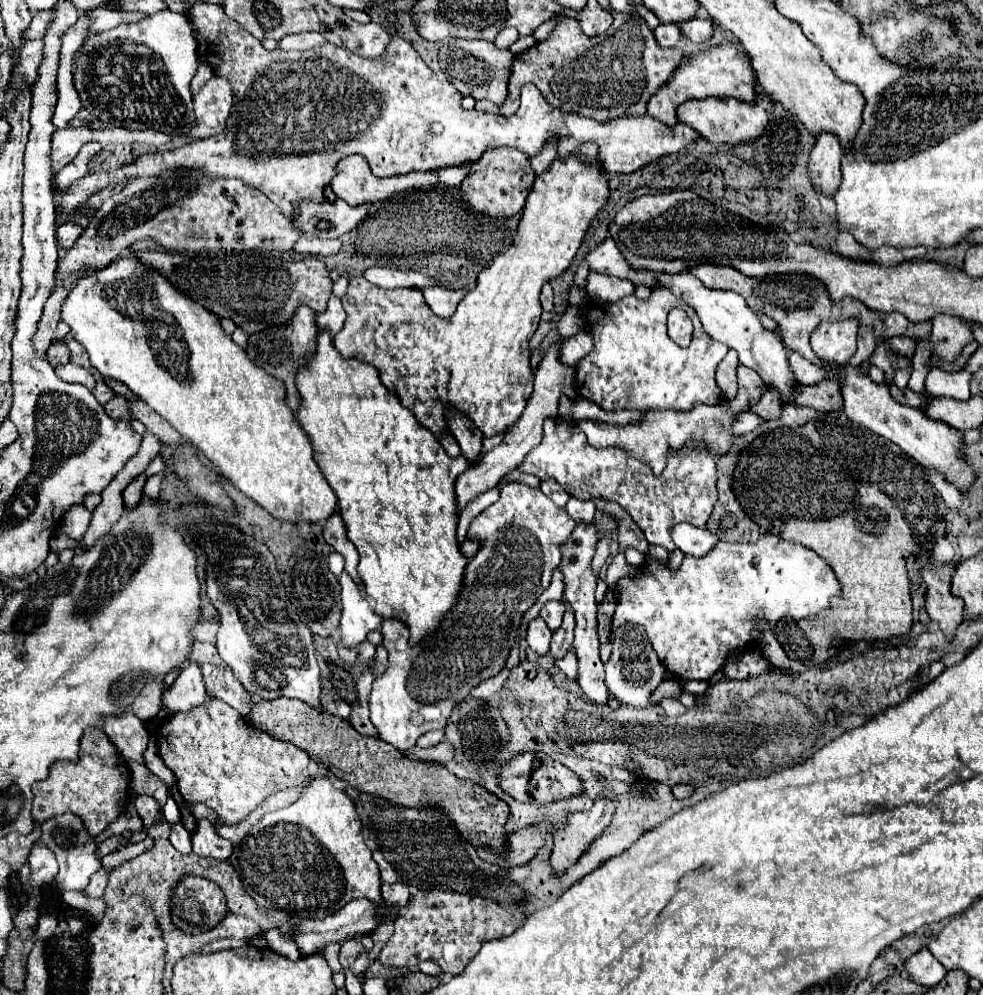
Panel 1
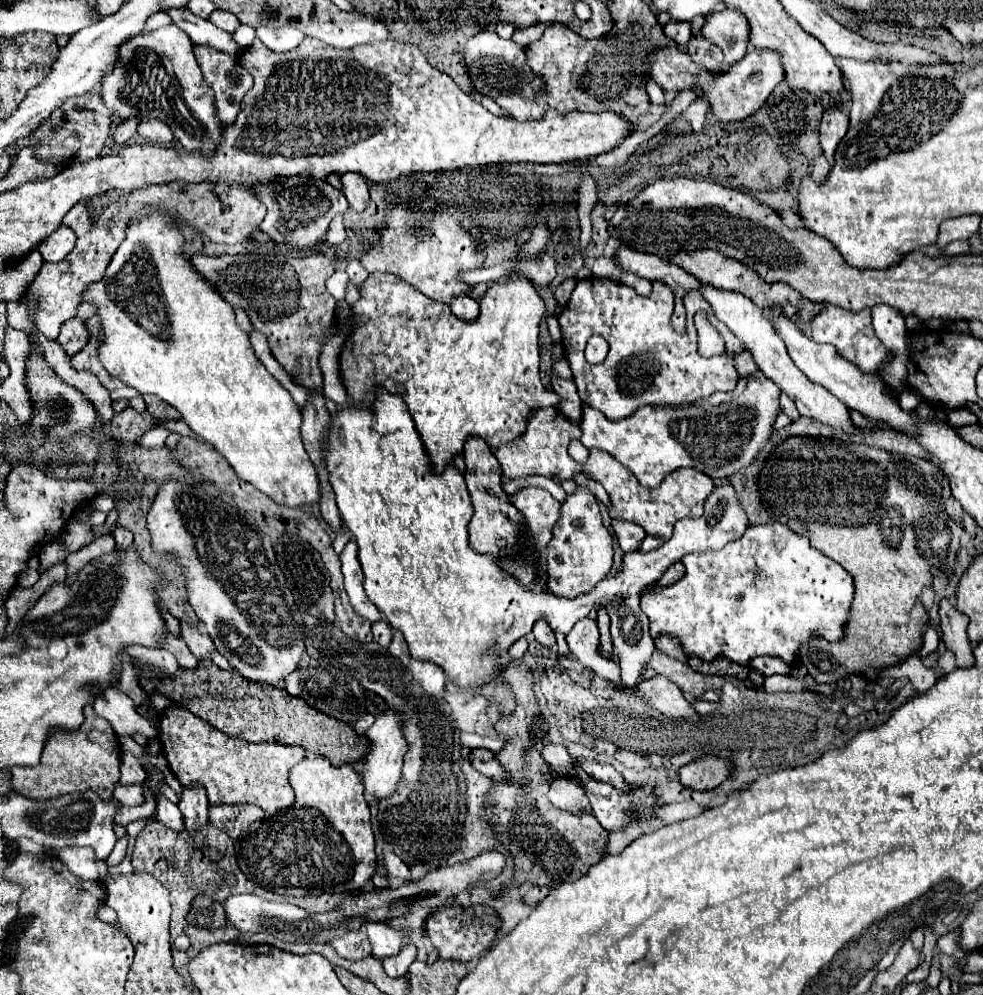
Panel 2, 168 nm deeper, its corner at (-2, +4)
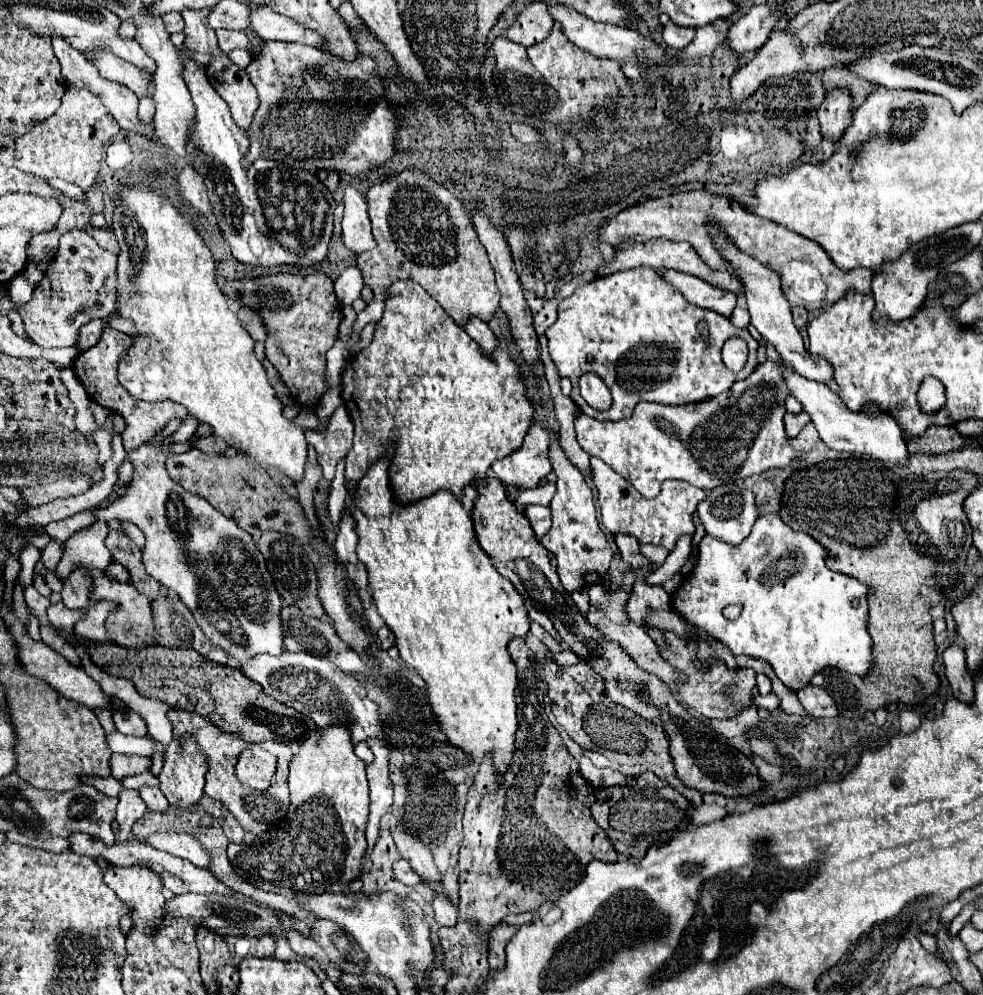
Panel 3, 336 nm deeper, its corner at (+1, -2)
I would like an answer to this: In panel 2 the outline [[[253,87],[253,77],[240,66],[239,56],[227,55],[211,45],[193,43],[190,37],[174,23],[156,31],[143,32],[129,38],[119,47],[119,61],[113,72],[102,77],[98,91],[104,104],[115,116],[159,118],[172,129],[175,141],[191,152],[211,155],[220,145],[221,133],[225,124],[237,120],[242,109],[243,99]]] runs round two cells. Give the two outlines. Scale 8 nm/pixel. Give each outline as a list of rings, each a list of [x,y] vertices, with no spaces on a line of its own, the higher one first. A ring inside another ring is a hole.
[[[174,23],[156,31],[143,32],[137,37],[129,38],[119,47],[119,61],[113,72],[102,77],[98,91],[104,104],[115,116],[130,117],[141,115],[142,118],[159,118],[172,129],[175,141],[191,152],[211,155],[220,145],[221,133],[225,124],[217,117],[213,90],[205,84],[204,77],[193,51],[193,41]]]
[[[193,43],[193,51],[196,62],[202,70],[205,84],[208,84],[209,88],[213,90],[217,117],[221,119],[223,124],[231,124],[237,120],[237,115],[242,109],[243,99],[253,87],[252,75],[240,66],[239,56],[227,55],[211,45],[198,43]]]

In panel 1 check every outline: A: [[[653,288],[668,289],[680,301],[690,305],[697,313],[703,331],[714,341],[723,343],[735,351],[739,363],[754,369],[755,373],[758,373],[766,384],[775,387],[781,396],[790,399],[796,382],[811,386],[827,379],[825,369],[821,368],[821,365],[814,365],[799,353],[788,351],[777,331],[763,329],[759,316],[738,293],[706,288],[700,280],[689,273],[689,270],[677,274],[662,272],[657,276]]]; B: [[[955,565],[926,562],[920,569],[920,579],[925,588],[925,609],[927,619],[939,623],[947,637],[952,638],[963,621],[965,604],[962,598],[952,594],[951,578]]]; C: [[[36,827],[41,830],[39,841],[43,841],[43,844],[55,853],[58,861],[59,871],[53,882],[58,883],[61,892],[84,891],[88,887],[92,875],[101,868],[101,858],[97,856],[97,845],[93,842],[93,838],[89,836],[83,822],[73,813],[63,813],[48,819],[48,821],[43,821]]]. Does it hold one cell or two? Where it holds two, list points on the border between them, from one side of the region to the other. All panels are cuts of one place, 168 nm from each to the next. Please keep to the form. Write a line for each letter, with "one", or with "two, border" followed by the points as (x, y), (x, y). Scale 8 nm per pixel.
A: two, border (790, 352), (787, 360), (796, 381)
B: one
C: one

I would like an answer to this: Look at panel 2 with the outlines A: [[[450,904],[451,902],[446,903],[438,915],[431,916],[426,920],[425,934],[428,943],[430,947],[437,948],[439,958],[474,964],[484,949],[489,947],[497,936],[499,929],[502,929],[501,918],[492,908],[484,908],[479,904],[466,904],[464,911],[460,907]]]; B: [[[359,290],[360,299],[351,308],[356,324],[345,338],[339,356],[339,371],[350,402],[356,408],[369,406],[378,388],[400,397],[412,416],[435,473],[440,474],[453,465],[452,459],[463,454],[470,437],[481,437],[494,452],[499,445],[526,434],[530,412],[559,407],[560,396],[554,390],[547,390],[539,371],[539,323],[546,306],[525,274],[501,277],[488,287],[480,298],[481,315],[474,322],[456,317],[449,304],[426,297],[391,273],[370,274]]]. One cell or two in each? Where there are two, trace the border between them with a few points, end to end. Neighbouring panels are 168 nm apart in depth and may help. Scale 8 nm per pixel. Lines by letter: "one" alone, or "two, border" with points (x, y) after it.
A: one
B: one

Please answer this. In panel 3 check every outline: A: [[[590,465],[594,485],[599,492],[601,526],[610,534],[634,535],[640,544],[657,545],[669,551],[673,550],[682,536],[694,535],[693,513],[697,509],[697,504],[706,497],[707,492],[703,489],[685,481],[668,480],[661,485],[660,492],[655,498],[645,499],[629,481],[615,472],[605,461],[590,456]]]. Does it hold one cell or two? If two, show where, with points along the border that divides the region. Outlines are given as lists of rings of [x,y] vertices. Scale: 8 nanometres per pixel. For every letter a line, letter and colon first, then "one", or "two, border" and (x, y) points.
A: one

